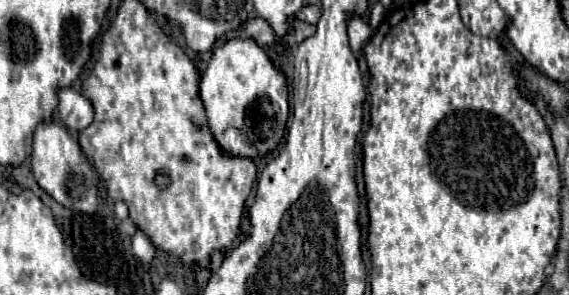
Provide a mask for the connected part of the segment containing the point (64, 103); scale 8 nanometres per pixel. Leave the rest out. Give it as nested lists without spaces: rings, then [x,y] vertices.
[[[68,87],[58,91],[58,117],[70,131],[76,133],[90,125],[90,119],[94,119],[94,109],[86,97]]]

